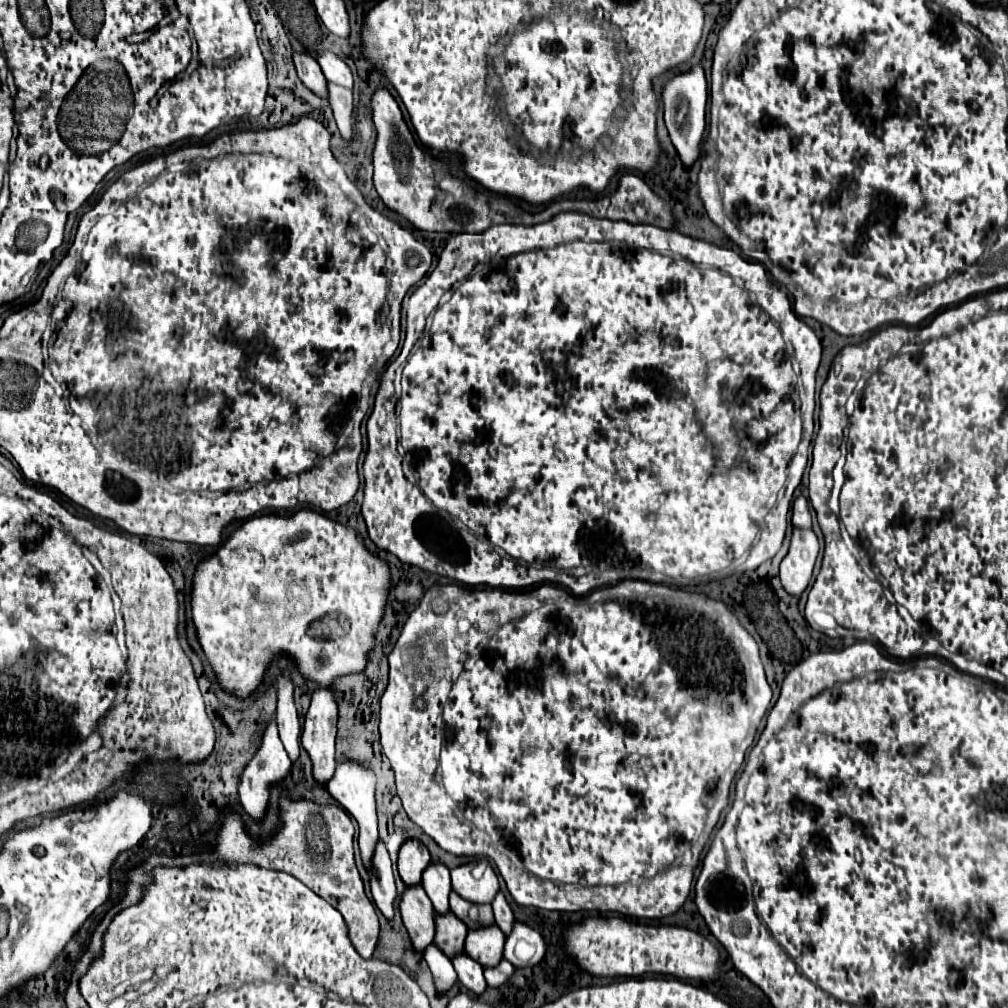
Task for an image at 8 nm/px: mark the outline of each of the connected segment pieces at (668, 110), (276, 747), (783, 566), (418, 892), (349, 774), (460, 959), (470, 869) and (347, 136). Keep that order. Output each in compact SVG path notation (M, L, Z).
M694 65L684 75L676 75L664 85L664 91L662 91L664 121L666 121L672 145L676 147L686 167L694 165L694 161L702 157L702 143L704 143L702 139L706 131L706 101L708 101L708 83L706 83L702 65Z
M270 721L266 731L264 731L264 739L262 739L262 745L258 749L258 753L254 755L254 759L246 765L242 777L240 777L240 805L242 809L256 821L260 823L266 815L266 809L268 809L268 803L270 803L270 787L280 783L288 771L290 771L290 765L292 761L288 759L288 753L278 737L278 729L276 729L276 721Z
M794 529L788 555L780 563L780 581L790 595L800 595L810 579L818 557L818 539L814 531Z
M408 887L400 901L400 915L408 929L410 941L418 953L434 939L434 909L426 891L418 887Z
M346 761L346 763L338 765L334 777L332 777L330 783L326 785L328 793L332 795L332 799L334 799L350 817L354 817L356 823L358 823L358 845L360 845L362 863L364 863L366 871L372 869L372 857L374 857L374 849L376 849L376 843L378 843L374 787L376 787L376 775L374 775L368 767L356 765L356 763L352 763L352 761Z
M456 955L452 959L454 969L458 973L460 983L470 989L476 995L482 995L486 991L486 981L484 981L484 973L482 973L482 965L478 965L474 959L470 959L468 955Z
M482 858L452 869L452 889L470 903L492 903L500 887L494 869L487 866L487 860Z
M328 83L328 91L330 91L330 101L328 105L334 111L334 119L338 123L340 135L344 141L350 141L354 131L354 123L352 123L352 111L354 111L354 101L352 101L352 91L338 87L338 85L330 85Z

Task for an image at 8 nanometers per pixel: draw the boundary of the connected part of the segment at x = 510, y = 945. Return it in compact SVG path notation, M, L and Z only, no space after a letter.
M516 921L514 931L506 939L504 957L514 967L532 967L542 961L544 951L546 951L546 945L542 935L532 927Z

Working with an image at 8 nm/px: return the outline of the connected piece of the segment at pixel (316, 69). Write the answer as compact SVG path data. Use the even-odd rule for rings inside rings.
M294 53L294 63L296 63L300 81L312 93L316 93L320 99L326 101L326 77L324 77L318 61L314 57L310 57L308 53Z

